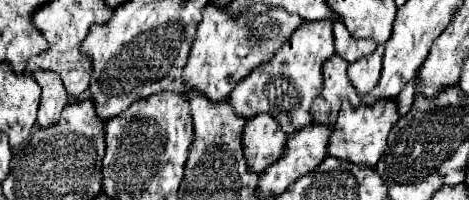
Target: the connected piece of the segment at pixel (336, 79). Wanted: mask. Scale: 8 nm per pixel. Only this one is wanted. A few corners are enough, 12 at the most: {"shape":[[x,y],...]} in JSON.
{"shape":[[331,56],[323,64],[319,106],[311,106],[313,124],[335,124],[343,98],[361,106],[349,84],[347,60]]}

